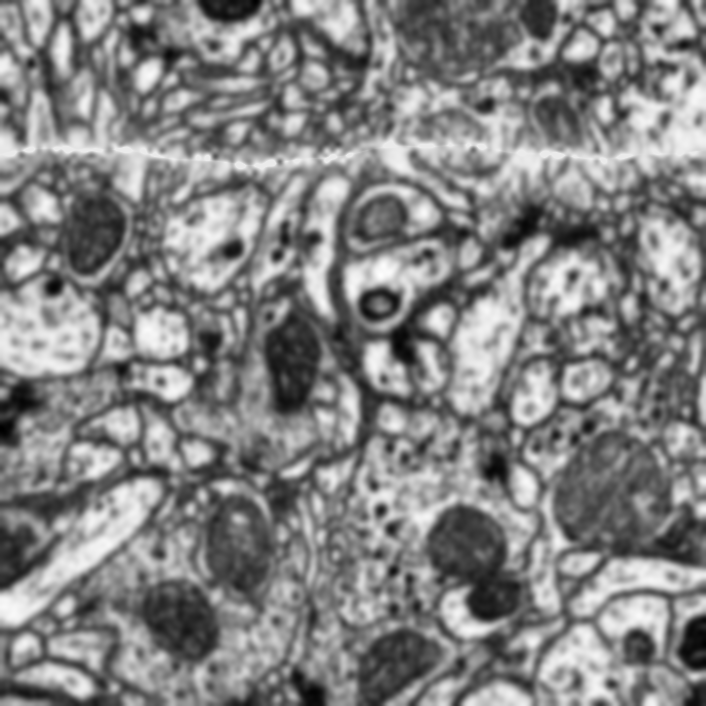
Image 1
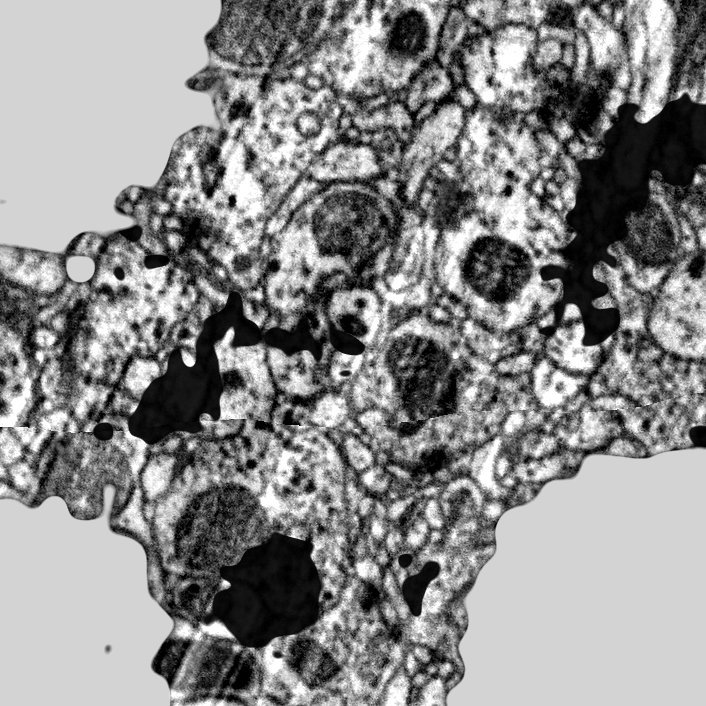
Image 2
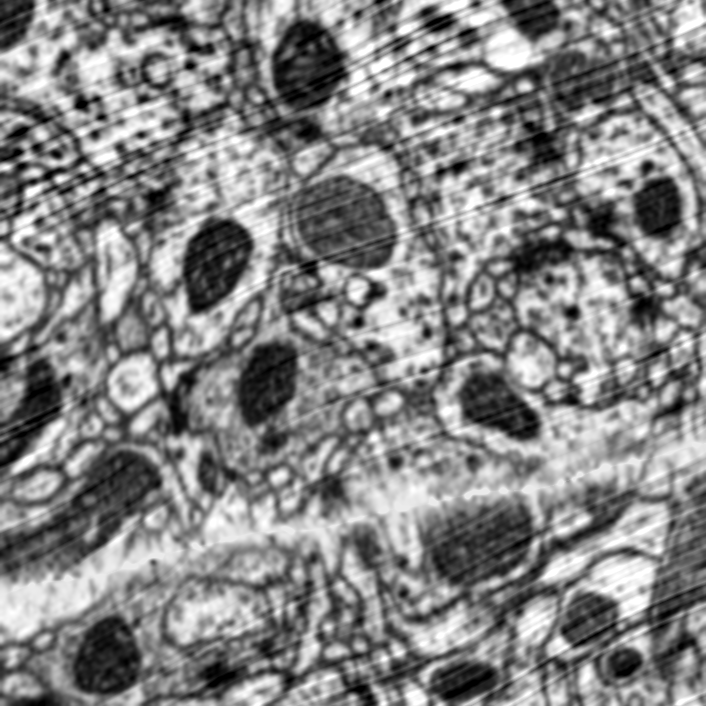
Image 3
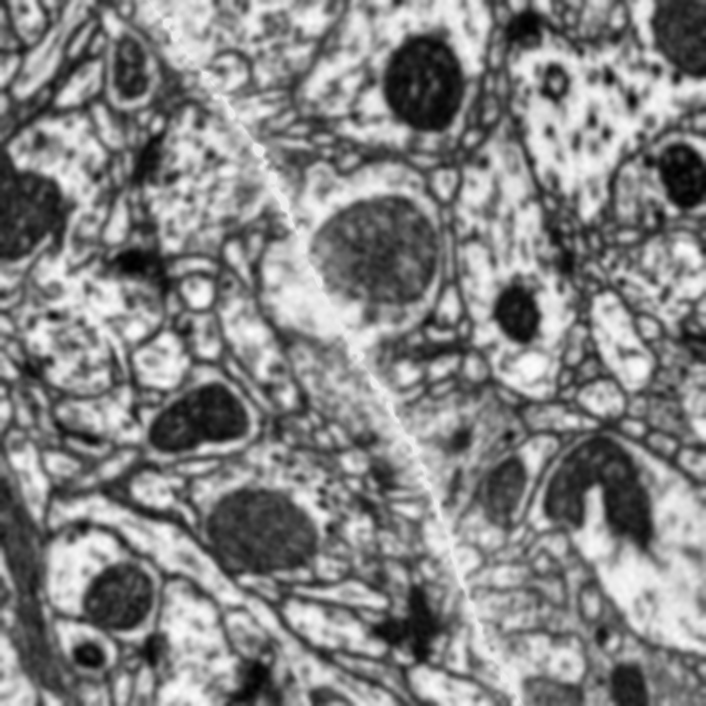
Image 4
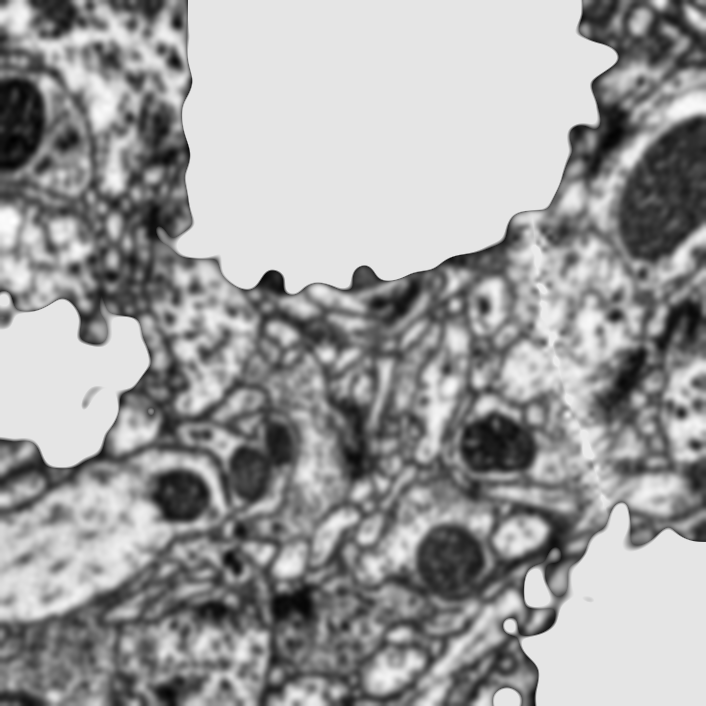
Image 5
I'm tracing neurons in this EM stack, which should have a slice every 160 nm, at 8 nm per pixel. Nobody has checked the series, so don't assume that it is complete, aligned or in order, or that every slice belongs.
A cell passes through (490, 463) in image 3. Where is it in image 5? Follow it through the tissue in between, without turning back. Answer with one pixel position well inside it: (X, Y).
(442, 540)

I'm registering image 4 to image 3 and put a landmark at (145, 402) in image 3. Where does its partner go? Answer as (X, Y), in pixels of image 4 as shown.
(575, 409)

